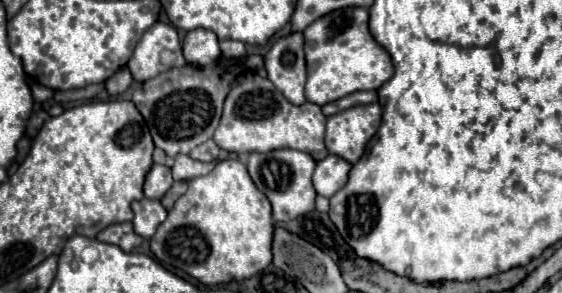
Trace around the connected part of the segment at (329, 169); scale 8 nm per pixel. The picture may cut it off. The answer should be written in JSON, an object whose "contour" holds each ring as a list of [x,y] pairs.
{"contour":[[[329,154],[323,160],[319,160],[313,172],[313,188],[317,190],[317,194],[327,198],[333,196],[347,182],[349,168],[351,164],[335,154]]]}

